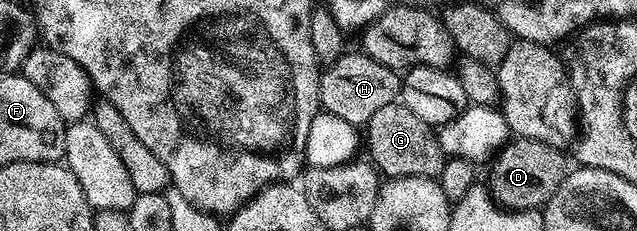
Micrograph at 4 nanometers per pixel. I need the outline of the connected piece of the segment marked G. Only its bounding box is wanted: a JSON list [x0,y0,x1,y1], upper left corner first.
[363,101,447,179]

